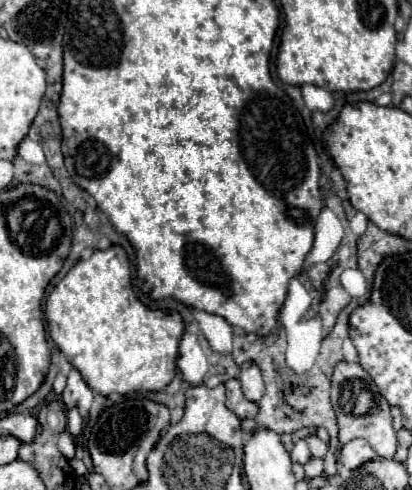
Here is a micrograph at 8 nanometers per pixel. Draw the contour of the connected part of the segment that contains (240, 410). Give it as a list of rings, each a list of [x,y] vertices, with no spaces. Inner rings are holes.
[[[229,379],[225,383],[225,387],[227,387],[227,407],[237,417],[243,419],[243,417],[255,417],[257,415],[257,403],[249,403],[249,399],[243,397],[239,379]]]

